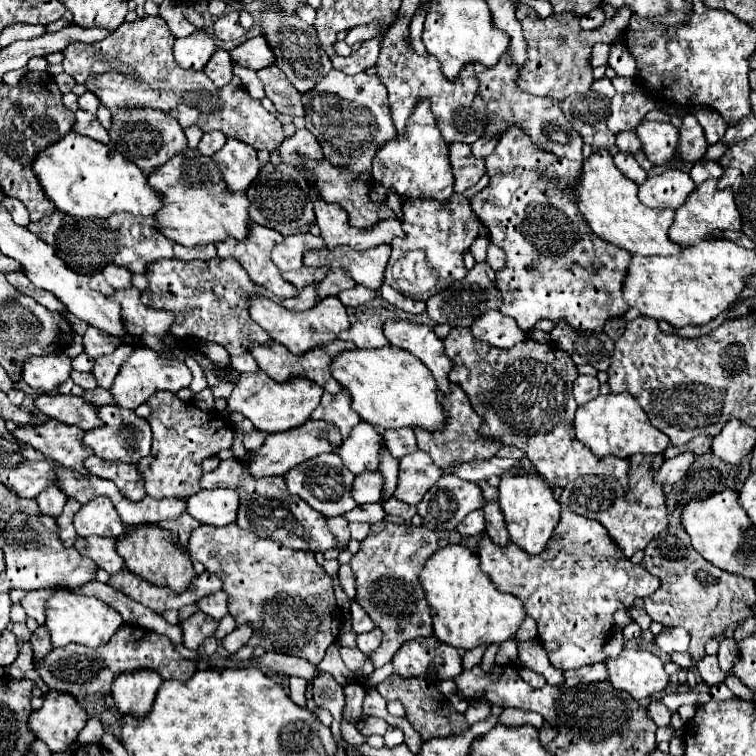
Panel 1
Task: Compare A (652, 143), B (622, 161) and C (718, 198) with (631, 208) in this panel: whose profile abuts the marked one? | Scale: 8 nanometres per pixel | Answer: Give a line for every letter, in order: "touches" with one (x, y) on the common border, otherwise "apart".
A: apart
B: touches (623, 173)
C: touches (667, 232)

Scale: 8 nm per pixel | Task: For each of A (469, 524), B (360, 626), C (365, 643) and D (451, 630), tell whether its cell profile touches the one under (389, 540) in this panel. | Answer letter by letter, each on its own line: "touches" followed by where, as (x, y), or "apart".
A: apart
B: touches (366, 612)
C: touches (380, 642)
D: touches (427, 602)

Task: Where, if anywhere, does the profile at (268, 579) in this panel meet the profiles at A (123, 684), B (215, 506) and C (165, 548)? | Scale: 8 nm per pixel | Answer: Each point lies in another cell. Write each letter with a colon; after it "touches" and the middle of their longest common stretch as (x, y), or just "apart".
A: apart
B: touches (217, 526)
C: touches (189, 555)

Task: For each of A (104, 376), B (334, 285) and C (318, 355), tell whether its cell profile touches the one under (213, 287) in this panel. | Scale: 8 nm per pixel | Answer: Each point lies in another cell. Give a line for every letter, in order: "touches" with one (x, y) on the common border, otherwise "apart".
A: apart
B: touches (317, 293)
C: touches (257, 342)

